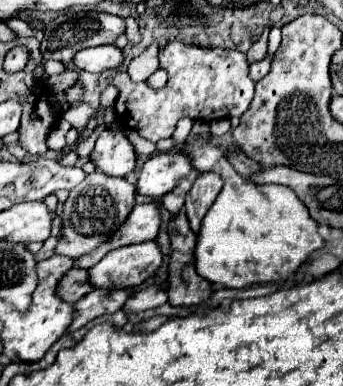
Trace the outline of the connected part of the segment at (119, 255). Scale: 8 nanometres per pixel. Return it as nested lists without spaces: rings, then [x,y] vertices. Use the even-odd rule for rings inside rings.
[[[156,239],[112,249],[90,269],[94,287],[138,287],[162,265],[162,249]]]

